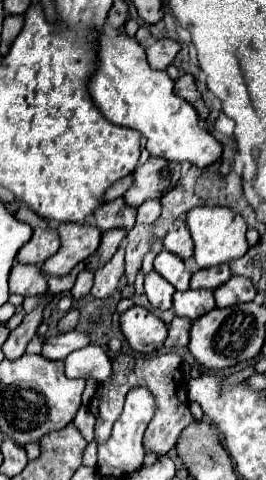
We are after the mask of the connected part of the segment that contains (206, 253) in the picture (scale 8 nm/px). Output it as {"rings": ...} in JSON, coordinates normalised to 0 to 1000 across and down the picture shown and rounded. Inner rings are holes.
{"rings":[[[756,429],[756,433],[726,433],[718,442],[703,442],[695,467],[711,475],[711,488],[726,496],[733,508],[733,546],[748,558],[793,558],[793,554],[823,554],[823,550],[853,550],[868,542],[906,538],[929,521],[929,467],[921,454],[883,446],[861,433],[831,433],[831,429]]]}

